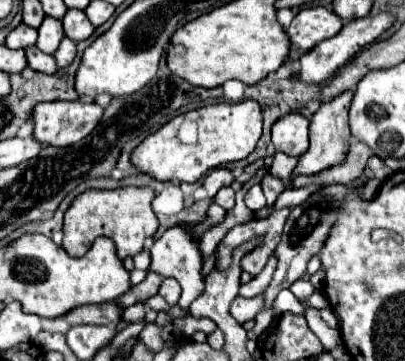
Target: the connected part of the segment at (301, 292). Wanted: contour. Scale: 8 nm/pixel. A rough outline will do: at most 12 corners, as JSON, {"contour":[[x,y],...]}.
{"contour":[[297,280],[291,292],[297,300],[305,300],[315,292],[311,282]]}

